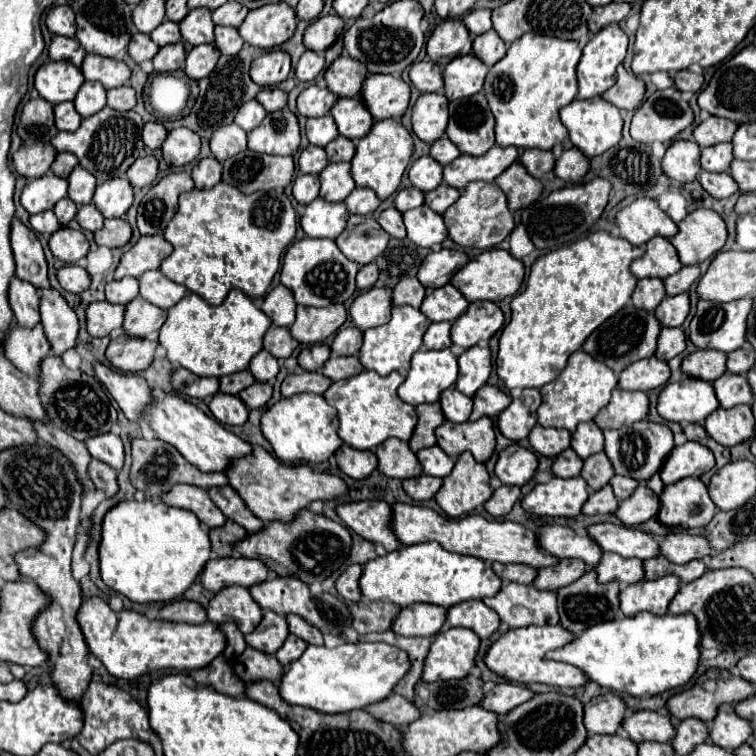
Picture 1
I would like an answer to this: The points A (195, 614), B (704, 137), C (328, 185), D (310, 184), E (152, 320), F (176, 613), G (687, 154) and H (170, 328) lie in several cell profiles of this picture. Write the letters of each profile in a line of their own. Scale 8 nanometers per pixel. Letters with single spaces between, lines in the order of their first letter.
A F
B
C
D
E
G
H

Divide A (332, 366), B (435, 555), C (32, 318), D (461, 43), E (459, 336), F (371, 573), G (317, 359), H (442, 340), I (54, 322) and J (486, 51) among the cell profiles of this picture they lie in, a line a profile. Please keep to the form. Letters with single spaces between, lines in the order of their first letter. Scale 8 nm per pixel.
A
B F
C
D
E
G
H
I
J

